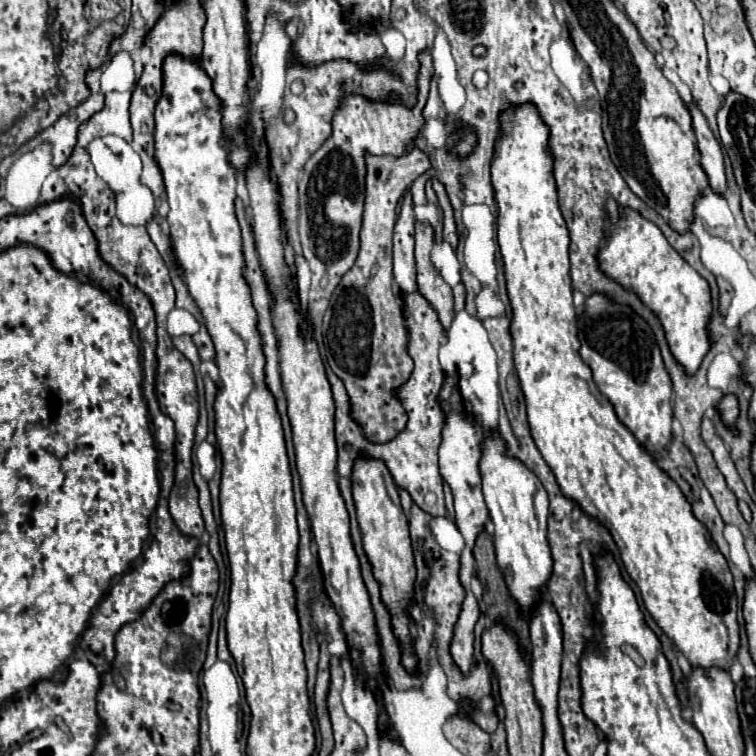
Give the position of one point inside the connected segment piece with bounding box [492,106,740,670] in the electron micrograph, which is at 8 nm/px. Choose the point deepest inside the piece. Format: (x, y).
(685, 583)

